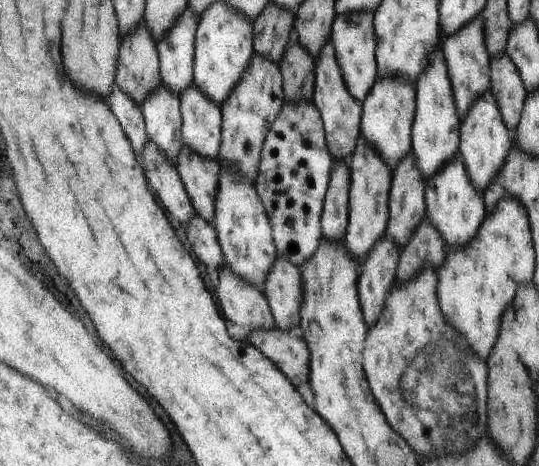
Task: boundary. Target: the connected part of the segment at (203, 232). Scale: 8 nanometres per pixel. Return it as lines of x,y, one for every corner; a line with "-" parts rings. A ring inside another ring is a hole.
196,215
190,218
185,230
188,244
198,259
206,268
220,272
226,265
213,226

